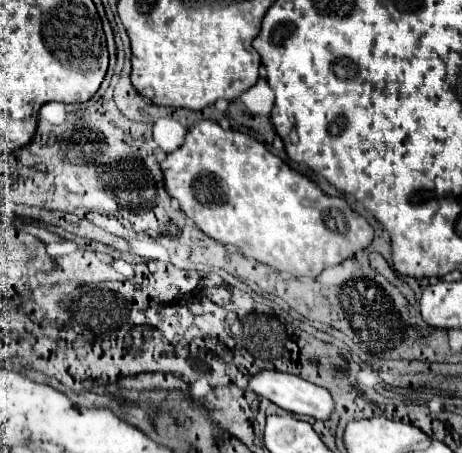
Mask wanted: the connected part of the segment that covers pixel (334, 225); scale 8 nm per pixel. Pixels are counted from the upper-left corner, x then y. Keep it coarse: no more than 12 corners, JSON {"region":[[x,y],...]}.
{"region":[[212,120],[162,162],[210,238],[316,278],[374,238],[264,144]]}

